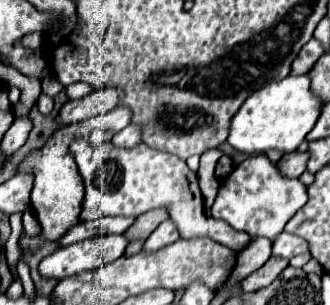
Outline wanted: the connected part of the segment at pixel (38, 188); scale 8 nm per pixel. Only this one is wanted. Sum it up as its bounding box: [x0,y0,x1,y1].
[17,108,131,240]

